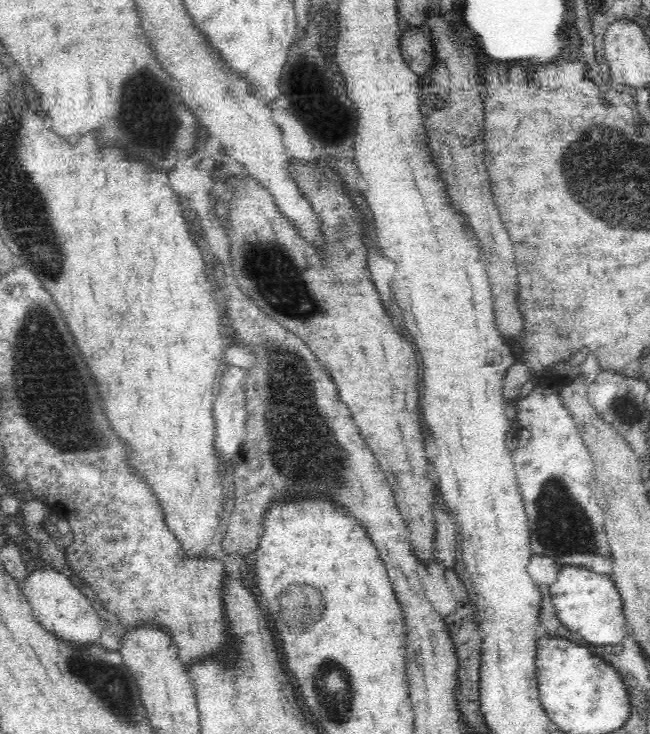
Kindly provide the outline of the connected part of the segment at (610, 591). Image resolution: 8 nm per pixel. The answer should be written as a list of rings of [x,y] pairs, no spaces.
[[[559,566],[556,582],[547,591],[551,594],[557,619],[577,640],[592,646],[620,647],[622,638],[626,636],[625,620],[619,592],[608,575],[580,566]]]

